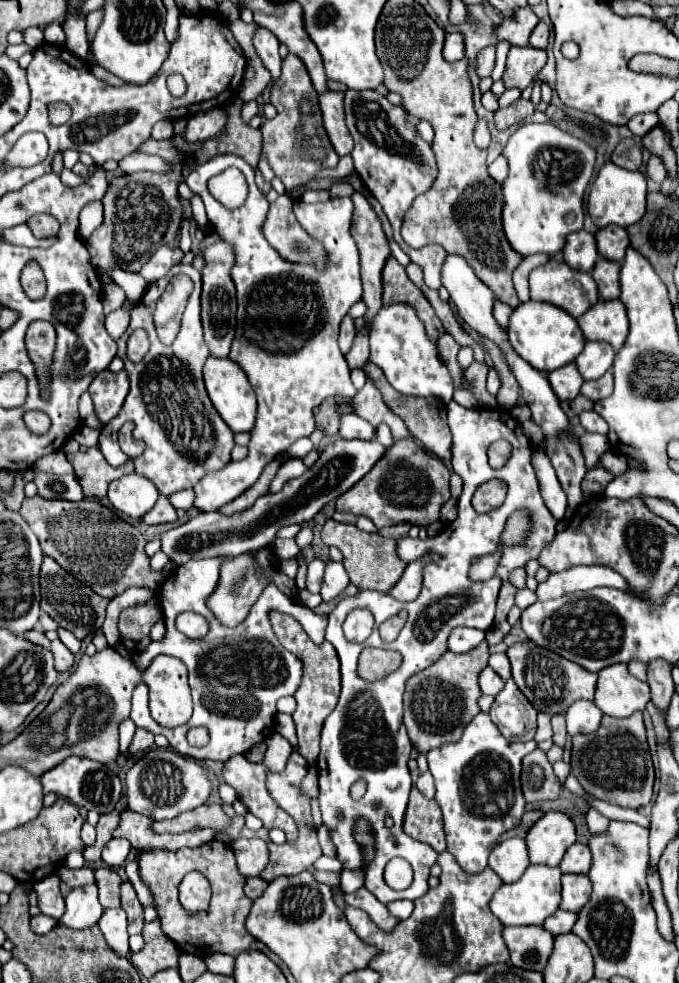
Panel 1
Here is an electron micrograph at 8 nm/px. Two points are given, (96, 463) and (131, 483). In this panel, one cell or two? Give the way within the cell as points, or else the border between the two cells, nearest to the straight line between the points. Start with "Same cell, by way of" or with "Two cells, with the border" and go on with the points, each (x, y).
Two cells, with the border (106, 501), (109, 485), (114, 480), (117, 480), (118, 478), (121, 478), (126, 474), (131, 474), (135, 471)

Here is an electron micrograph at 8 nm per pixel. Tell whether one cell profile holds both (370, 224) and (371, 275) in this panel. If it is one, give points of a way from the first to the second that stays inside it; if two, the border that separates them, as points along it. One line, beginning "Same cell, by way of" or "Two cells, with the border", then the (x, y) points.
Same cell, by way of (382, 249)

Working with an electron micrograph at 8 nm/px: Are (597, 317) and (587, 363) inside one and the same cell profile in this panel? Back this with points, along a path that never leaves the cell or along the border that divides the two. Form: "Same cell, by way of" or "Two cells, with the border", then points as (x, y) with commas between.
Two cells, with the border (587, 341), (607, 342), (614, 349), (615, 353)

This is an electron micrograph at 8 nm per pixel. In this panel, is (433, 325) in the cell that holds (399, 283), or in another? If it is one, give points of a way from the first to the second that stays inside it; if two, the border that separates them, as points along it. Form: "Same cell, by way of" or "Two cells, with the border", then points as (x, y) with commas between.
Same cell, by way of (419, 302)

